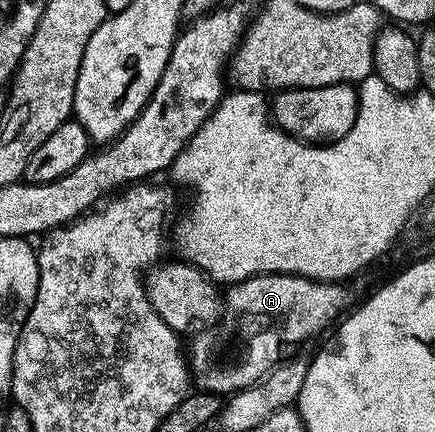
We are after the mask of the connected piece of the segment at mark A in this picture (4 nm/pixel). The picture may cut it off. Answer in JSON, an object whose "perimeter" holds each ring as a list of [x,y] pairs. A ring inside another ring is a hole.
{"perimeter":[[[259,274],[231,283],[222,298],[220,321],[191,339],[191,381],[201,391],[219,396],[253,386],[281,362],[287,346],[327,331],[345,313],[348,294],[344,288],[338,282],[315,282],[297,274]]]}

